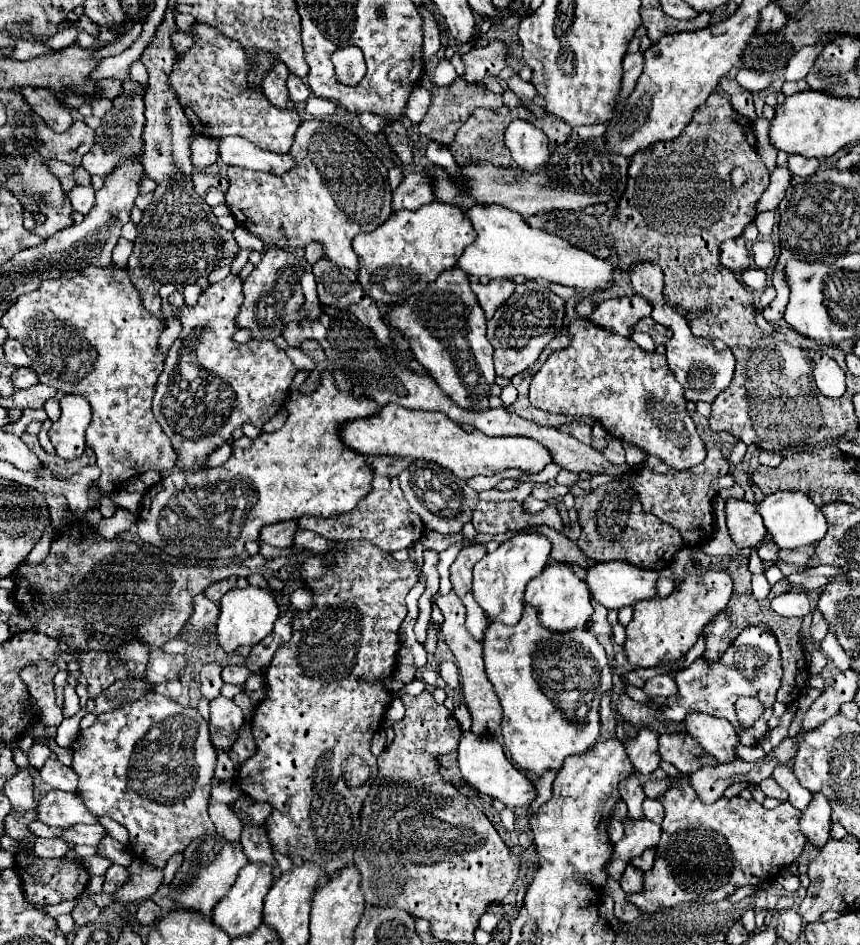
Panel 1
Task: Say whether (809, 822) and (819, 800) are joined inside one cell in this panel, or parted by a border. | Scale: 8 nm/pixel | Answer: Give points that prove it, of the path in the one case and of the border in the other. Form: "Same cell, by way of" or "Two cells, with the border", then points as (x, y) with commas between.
Same cell, by way of (808, 820)

